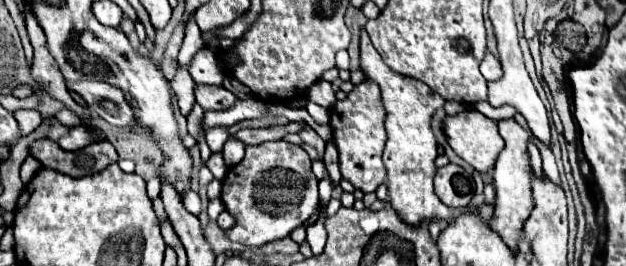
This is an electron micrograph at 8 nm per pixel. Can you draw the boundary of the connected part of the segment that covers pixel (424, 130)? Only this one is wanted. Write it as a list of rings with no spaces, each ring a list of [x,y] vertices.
[[[361,28],[361,70],[365,80],[371,80],[381,90],[381,104],[385,108],[385,128],[387,128],[387,146],[383,152],[383,162],[387,168],[387,188],[391,206],[401,214],[407,224],[419,224],[423,218],[451,218],[451,210],[437,198],[433,190],[435,176],[435,158],[437,158],[437,142],[431,132],[431,116],[437,108],[445,104],[445,100],[433,92],[421,80],[413,80],[409,76],[397,74],[385,66],[379,52],[373,48],[367,30]]]

